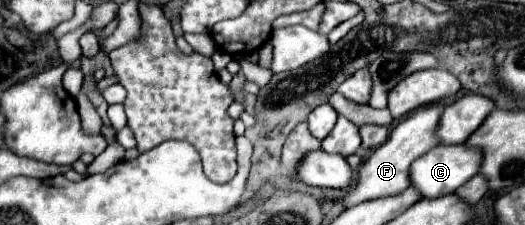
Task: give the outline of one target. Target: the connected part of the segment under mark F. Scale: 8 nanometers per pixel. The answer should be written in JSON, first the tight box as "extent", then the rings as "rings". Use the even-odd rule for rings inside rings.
{"extent":[344,106,444,208],"rings":[[[424,106],[418,108],[416,112],[410,112],[410,116],[406,116],[398,126],[392,128],[388,140],[378,146],[362,164],[358,170],[358,182],[354,186],[350,186],[344,194],[344,208],[352,208],[360,202],[366,200],[374,200],[374,198],[382,198],[382,196],[396,196],[400,192],[404,192],[410,184],[408,184],[408,168],[410,164],[422,156],[424,152],[428,152],[430,148],[434,148],[438,144],[434,130],[436,124],[440,120],[444,106]]]}

